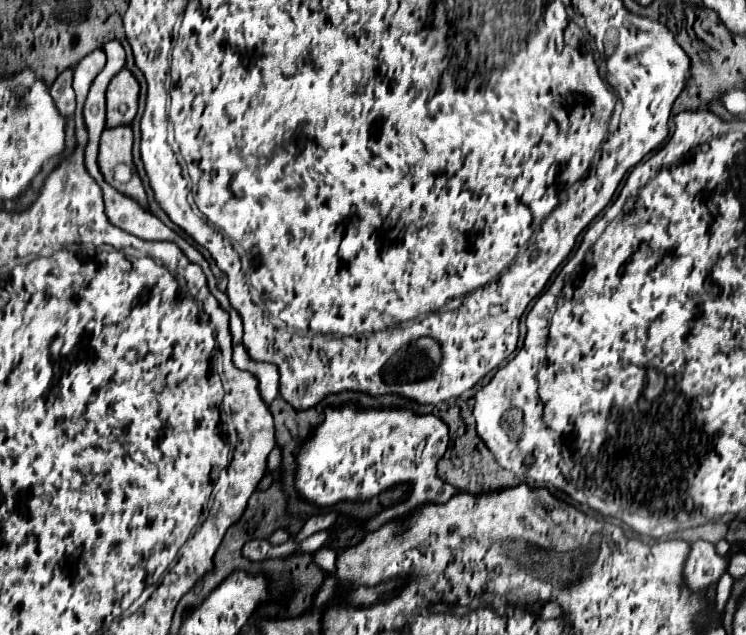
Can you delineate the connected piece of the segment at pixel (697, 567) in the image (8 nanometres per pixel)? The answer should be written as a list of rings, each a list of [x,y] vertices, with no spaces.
[[[695,541],[691,545],[691,555],[687,559],[687,579],[691,579],[691,587],[707,587],[709,583],[717,583],[723,573],[729,569],[729,559],[715,551],[713,543]]]

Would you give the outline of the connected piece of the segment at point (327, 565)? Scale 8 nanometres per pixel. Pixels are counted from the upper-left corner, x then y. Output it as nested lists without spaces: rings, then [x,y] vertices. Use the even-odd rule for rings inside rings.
[[[321,547],[317,553],[313,553],[313,559],[317,561],[317,565],[321,565],[321,569],[325,571],[333,569],[333,549],[331,547]]]

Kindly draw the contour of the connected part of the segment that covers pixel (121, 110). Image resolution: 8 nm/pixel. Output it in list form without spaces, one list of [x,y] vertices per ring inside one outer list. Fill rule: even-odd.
[[[129,69],[119,71],[107,87],[107,127],[131,125],[139,109],[139,83]]]

